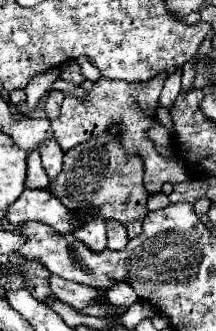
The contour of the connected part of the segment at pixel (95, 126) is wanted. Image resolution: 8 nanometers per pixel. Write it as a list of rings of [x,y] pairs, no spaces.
[[[161,71],[149,81],[141,83],[125,83],[125,81],[113,81],[101,77],[99,81],[93,83],[93,89],[87,91],[85,97],[73,97],[65,99],[61,105],[61,115],[51,121],[53,133],[61,149],[71,149],[83,141],[89,141],[97,135],[111,133],[119,139],[121,147],[129,155],[141,155],[143,159],[143,185],[147,193],[157,193],[161,191],[163,183],[179,183],[185,181],[185,167],[179,159],[167,159],[155,151],[155,143],[147,137],[149,127],[155,121],[155,111],[157,111],[157,101],[159,93],[163,89],[163,83],[167,79],[167,71]]]

